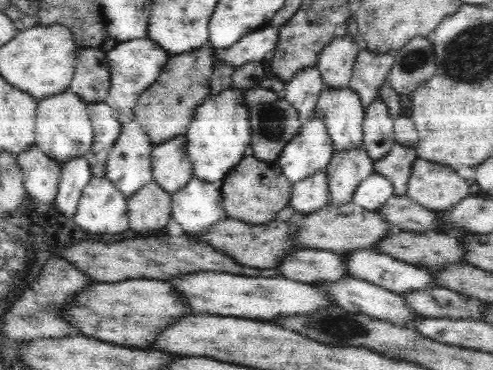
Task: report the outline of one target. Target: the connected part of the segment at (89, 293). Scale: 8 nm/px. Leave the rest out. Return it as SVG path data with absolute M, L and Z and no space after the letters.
M142 278L87 284L82 291L75 292L75 296L71 296L63 308L59 308L59 315L87 337L123 347L148 350L167 324L173 324L175 320L191 314L194 313L180 295L175 295L170 283Z

